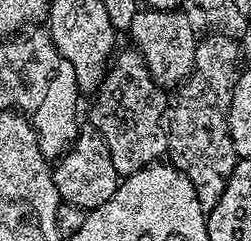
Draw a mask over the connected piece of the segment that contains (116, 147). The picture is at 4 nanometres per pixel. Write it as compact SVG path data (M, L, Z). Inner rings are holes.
M136 48L118 49L105 71L105 79L92 95L88 125L96 128L111 152L118 176L128 176L143 168L160 163L167 154L167 94L155 84L147 64Z

